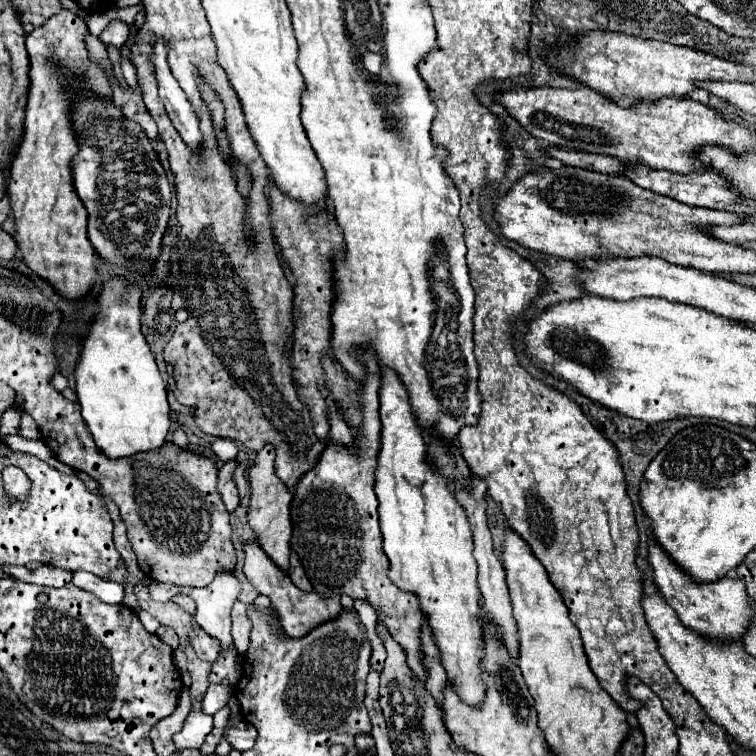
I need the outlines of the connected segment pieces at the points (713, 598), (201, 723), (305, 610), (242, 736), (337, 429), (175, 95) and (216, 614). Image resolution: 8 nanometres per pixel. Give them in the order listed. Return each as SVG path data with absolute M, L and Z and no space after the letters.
M649 538L649 564L655 572L655 584L659 592L663 592L665 600L677 612L679 620L685 626L709 638L741 640L749 624L749 618L753 616L753 608L749 604L745 584L739 578L725 576L717 582L695 582L691 574L687 574L681 566L677 566L675 560L671 560L669 554L653 538Z
M195 706L185 720L185 726L179 734L173 736L177 750L183 748L201 748L205 736L213 730L213 716L201 712L201 706Z
M249 540L243 544L243 552L245 552L245 562L243 562L243 574L247 576L247 580L259 590L259 594L265 594L271 598L273 608L277 610L279 622L283 626L283 630L293 636L293 638L301 638L305 636L309 630L313 630L315 626L331 620L333 616L337 616L341 612L341 602L339 596L333 598L321 598L321 594L317 592L305 592L299 590L291 578L281 572L281 568L277 568L273 564L273 560L269 560L269 556L265 556L265 552L261 552L261 544L257 544L257 540Z
M229 720L227 732L225 732L225 740L239 752L245 752L249 748L253 748L257 738L257 730L253 728L253 724L247 724L245 720Z
M337 410L329 412L329 424L331 424L329 440L333 438L333 442L341 442L341 444L353 444L353 434L351 434L349 426L345 424L345 420L341 418L341 414L339 414Z
M161 40L155 44L153 62L157 66L159 94L165 104L165 110L169 112L169 116L173 120L173 126L177 128L181 138L191 148L197 148L203 142L201 130L199 130L199 120L197 120L197 114L191 108L189 100L185 98L185 92L181 90L181 86L177 84L177 80L173 78L169 66L167 66L167 52L165 52L165 44Z
M219 570L215 580L205 588L193 588L199 594L191 594L197 602L197 622L199 626L219 640L221 650L233 650L231 638L231 608L241 592L241 580L235 576L235 570Z

